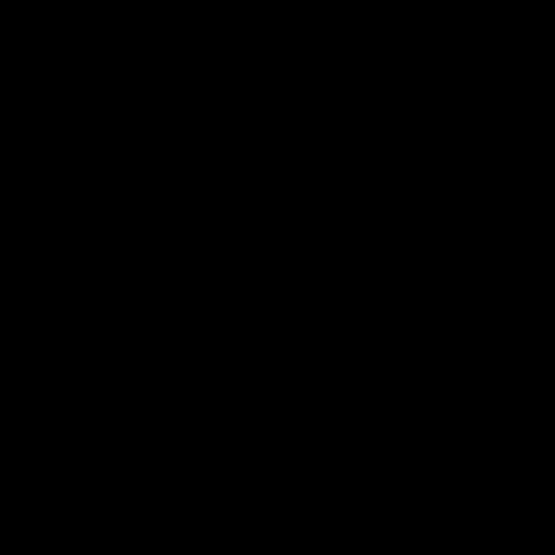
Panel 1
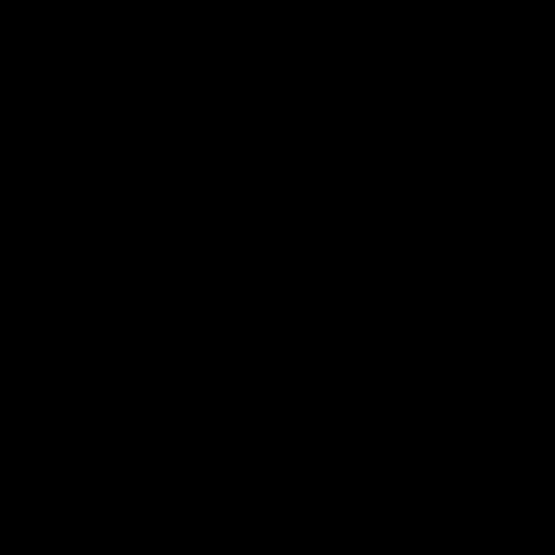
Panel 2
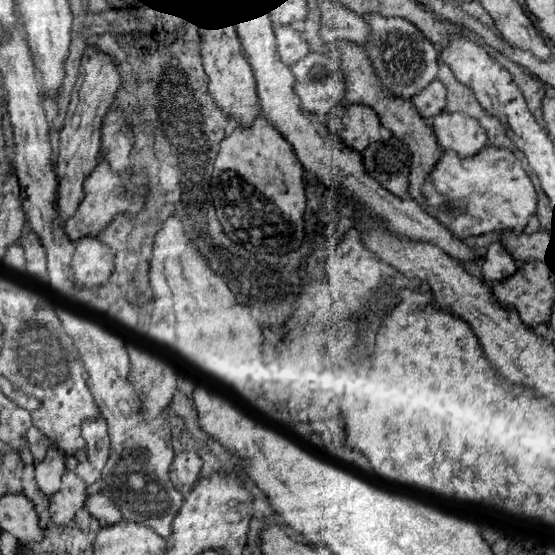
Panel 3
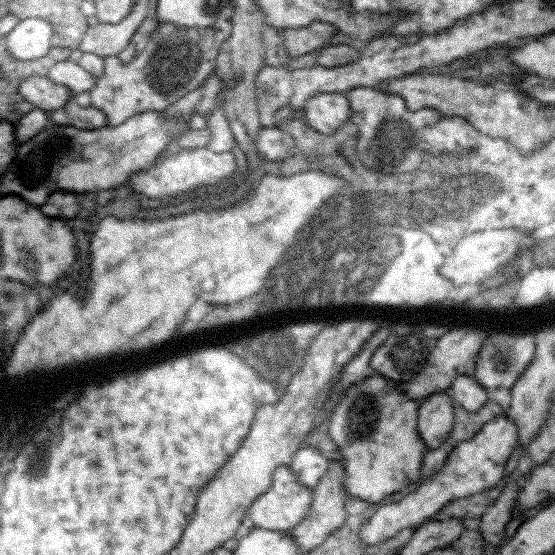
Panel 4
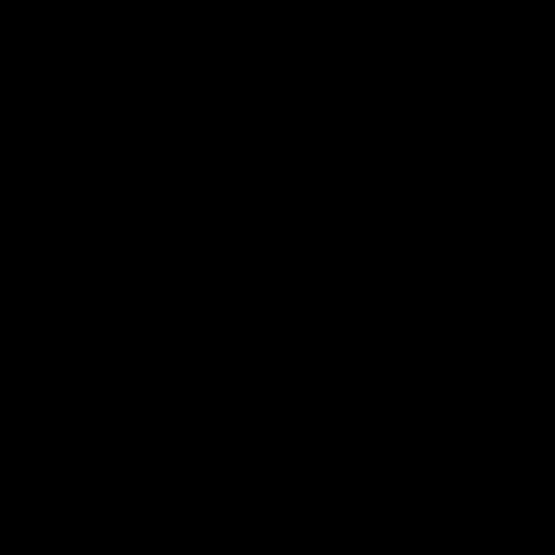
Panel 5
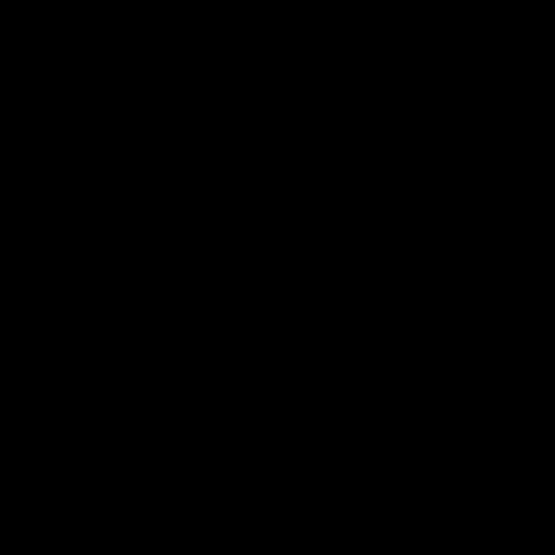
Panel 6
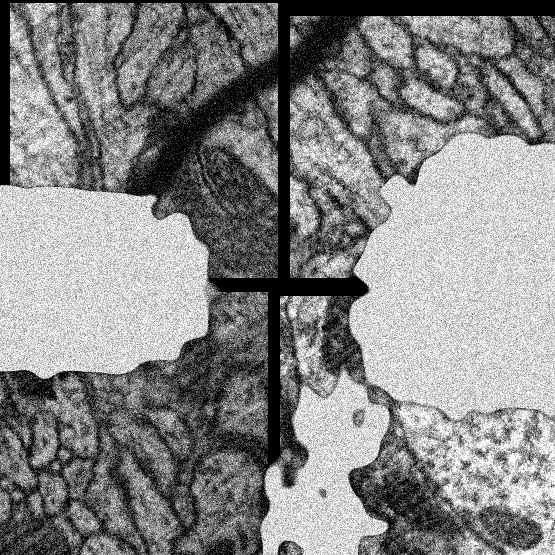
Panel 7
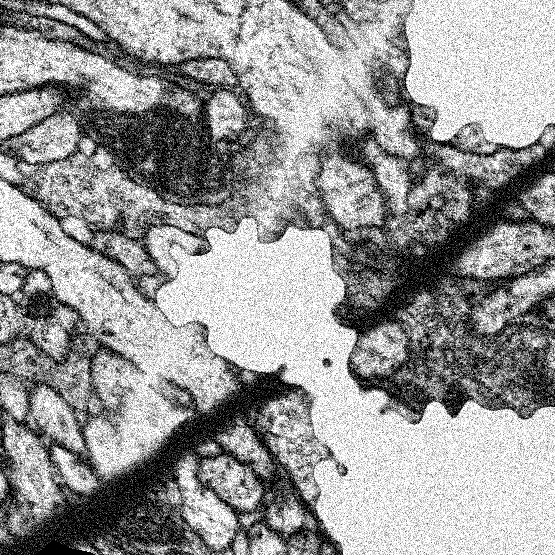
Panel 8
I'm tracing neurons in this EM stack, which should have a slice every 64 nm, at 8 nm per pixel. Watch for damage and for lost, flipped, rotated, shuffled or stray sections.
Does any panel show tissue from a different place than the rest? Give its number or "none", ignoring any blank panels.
none

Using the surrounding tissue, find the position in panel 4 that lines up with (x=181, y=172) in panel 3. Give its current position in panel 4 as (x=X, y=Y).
(x=403, y=194)

